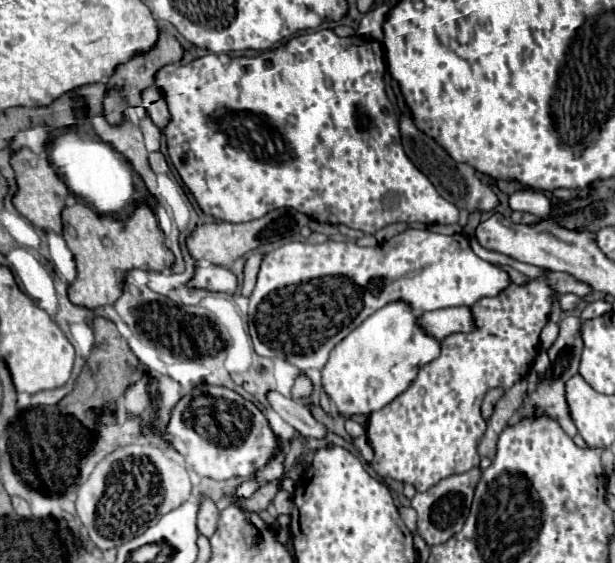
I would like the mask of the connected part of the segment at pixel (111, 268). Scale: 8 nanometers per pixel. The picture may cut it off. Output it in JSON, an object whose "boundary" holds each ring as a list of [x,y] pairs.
{"boundary":[[[82,203],[64,207],[62,211],[62,237],[76,261],[76,279],[68,285],[72,303],[98,309],[104,303],[114,303],[122,295],[126,271],[138,267],[148,271],[164,271],[174,263],[174,255],[164,247],[164,233],[148,205],[138,205],[134,215],[120,221],[110,215],[100,215]]]}

